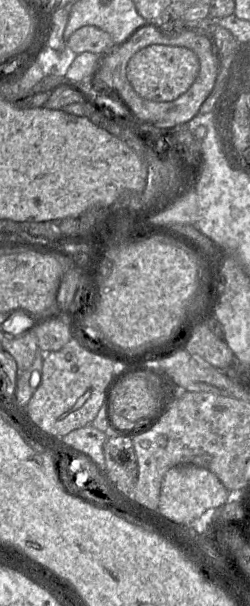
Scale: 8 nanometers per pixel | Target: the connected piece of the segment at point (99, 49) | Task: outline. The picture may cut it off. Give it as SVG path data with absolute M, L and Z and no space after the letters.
M83 26L74 31L67 41L67 46L76 54L92 52L105 55L117 46L112 36L96 26Z

